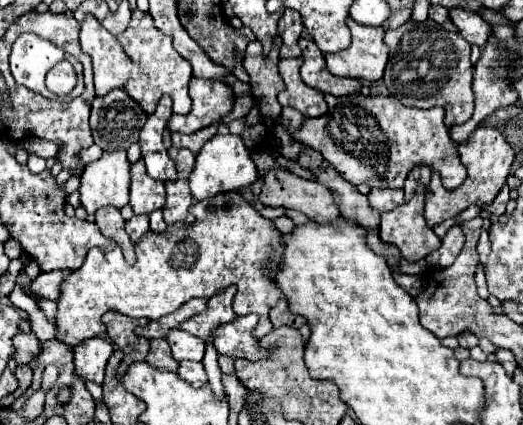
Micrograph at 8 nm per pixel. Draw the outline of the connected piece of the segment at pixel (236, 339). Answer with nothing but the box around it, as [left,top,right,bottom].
[213,313,271,361]

